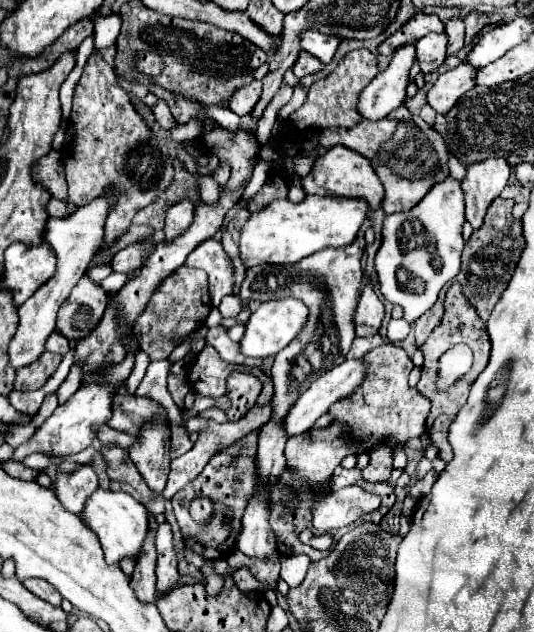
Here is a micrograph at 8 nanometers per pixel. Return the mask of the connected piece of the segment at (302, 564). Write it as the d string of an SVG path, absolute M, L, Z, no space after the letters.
M290 555L282 557L282 569L280 569L280 579L288 583L288 587L298 587L302 579L306 577L310 559L306 555Z

